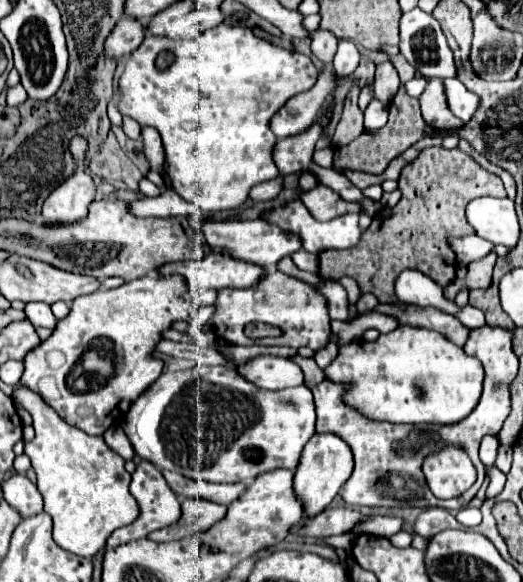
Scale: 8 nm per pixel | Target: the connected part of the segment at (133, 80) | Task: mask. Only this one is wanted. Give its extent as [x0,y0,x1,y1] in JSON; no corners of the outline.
[118,24,318,212]

